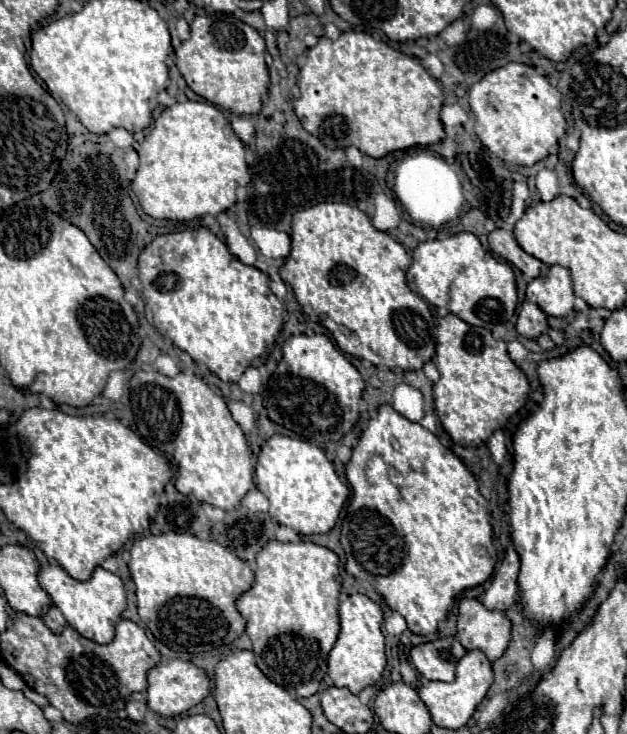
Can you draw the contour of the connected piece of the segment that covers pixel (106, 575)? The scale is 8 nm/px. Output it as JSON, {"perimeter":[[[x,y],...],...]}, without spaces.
{"perimeter":[[[50,563],[46,571],[38,573],[38,583],[42,585],[42,589],[46,589],[52,603],[62,611],[68,625],[74,627],[82,637],[100,645],[110,643],[114,639],[114,621],[118,621],[120,613],[126,609],[124,585],[118,575],[104,571],[102,567],[96,567],[92,577],[82,583],[72,579],[60,565]]]}

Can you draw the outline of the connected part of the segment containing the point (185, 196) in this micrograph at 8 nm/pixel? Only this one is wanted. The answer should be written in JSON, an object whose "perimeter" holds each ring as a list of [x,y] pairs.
{"perimeter":[[[184,101],[166,107],[154,121],[154,127],[146,135],[144,143],[138,147],[138,155],[140,167],[132,179],[132,191],[138,197],[144,213],[154,219],[192,221],[204,215],[218,217],[236,203],[236,189],[240,185],[248,185],[250,181],[250,173],[244,161],[244,143],[234,135],[228,119],[206,101]]]}

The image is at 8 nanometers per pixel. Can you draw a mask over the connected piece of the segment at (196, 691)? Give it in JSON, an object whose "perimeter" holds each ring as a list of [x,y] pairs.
{"perimeter":[[[172,659],[166,665],[156,665],[154,669],[148,671],[146,703],[148,703],[148,709],[158,713],[160,717],[174,717],[188,711],[190,707],[200,703],[208,695],[208,691],[210,691],[210,679],[202,669],[198,669],[190,661]]]}

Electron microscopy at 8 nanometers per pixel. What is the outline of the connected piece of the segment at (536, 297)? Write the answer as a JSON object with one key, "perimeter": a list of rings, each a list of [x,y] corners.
{"perimeter":[[[552,265],[546,277],[536,277],[528,283],[526,299],[536,303],[546,315],[566,317],[574,311],[574,291],[570,281],[570,271]]]}

